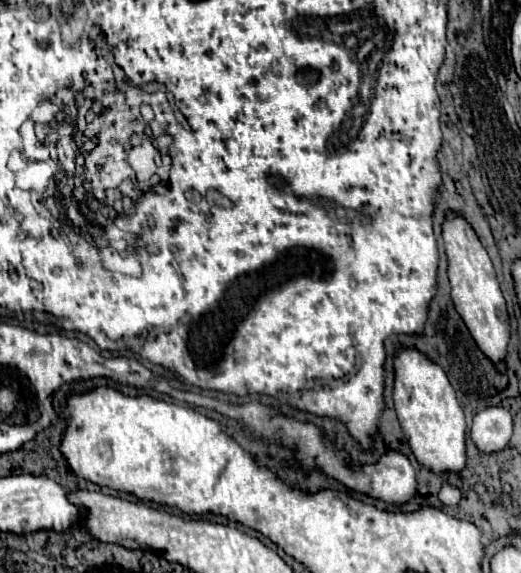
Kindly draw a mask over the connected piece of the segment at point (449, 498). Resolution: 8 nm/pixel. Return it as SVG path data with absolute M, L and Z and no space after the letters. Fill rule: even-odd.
M443 487L441 489L441 493L439 493L439 501L443 503L443 505L457 505L459 503L459 499L461 499L461 493L455 489L455 487Z

